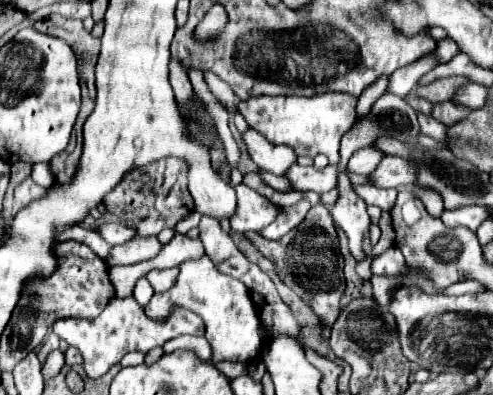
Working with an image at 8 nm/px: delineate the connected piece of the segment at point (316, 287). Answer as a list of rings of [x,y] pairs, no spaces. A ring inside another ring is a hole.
[[[318,205],[312,207],[306,215],[306,219],[288,235],[284,235],[278,241],[266,241],[262,239],[258,233],[244,233],[246,239],[252,241],[252,245],[264,255],[270,257],[274,261],[276,273],[278,277],[296,291],[298,297],[302,299],[314,299],[322,293],[328,295],[328,305],[330,307],[322,307],[322,313],[318,313],[326,323],[334,323],[338,313],[340,313],[340,297],[344,293],[346,281],[344,281],[344,257],[338,249],[338,233],[336,233],[336,225],[328,213],[326,207]]]

